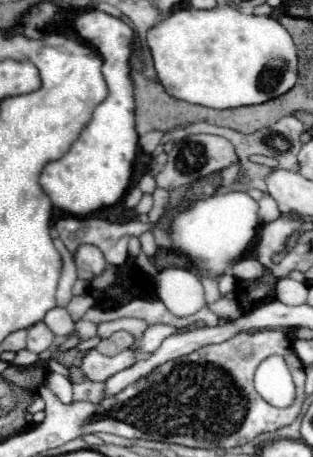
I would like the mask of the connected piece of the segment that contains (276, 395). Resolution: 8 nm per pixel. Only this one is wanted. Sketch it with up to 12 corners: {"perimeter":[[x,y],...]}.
{"perimeter":[[272,355],[258,365],[254,385],[274,407],[296,399],[284,357]]}

